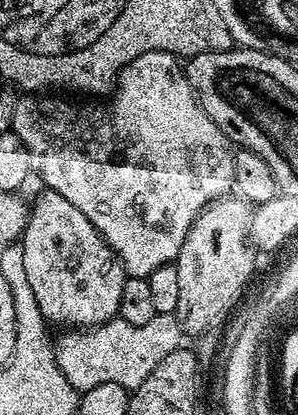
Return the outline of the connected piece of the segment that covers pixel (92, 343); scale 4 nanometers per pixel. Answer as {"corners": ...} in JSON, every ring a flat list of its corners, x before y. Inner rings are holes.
{"corners":[[156,315,152,322,145,326,132,326,132,322,124,322,120,318,110,320,107,324,95,324,94,327,85,330,70,330,65,333,67,336,57,338,53,345,54,360,60,366,64,378,77,392,84,393,92,390,92,386,100,386,100,382,116,382,116,386,124,386,127,390,133,390,160,366,163,358,168,358,176,349,183,347,184,333,178,325,177,315,168,316]]}

